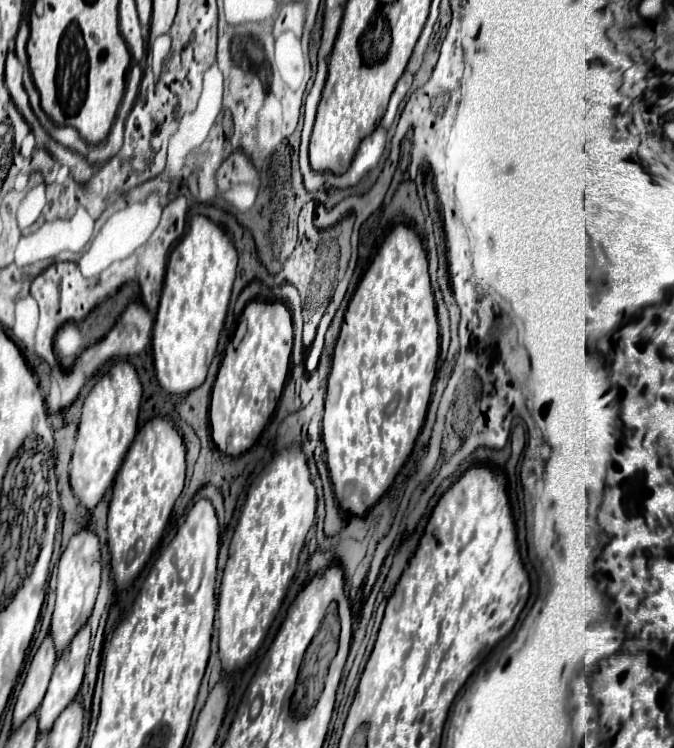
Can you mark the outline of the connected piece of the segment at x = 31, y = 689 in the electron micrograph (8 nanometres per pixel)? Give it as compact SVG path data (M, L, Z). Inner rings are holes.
M46 635L28 667L26 681L18 693L18 699L14 705L14 729L20 727L20 723L28 719L32 713L36 713L36 709L40 707L54 663L56 663L56 649L54 649L52 637Z

